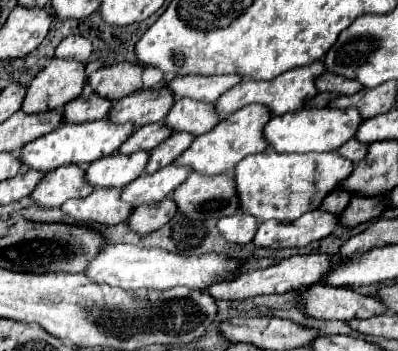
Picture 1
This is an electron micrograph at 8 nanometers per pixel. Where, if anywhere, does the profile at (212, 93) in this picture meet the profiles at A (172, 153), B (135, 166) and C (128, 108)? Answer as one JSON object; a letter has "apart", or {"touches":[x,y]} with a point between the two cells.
{"A":"apart","B":"apart","C":{"touches":[170,91]}}

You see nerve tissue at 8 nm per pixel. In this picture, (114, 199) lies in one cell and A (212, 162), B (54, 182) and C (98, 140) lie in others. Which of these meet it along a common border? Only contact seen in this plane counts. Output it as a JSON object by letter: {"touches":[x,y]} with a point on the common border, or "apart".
{"A":"apart","B":{"touches":[77,198]},"C":"apart"}

